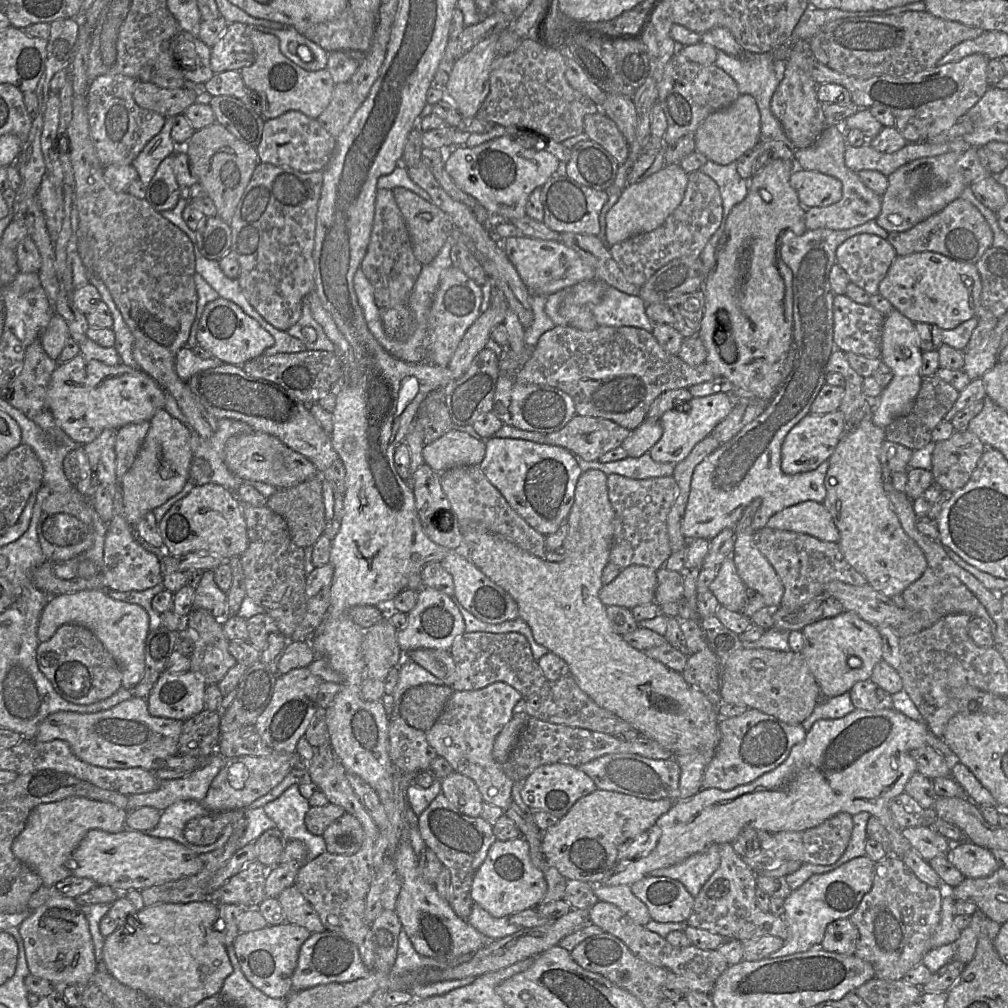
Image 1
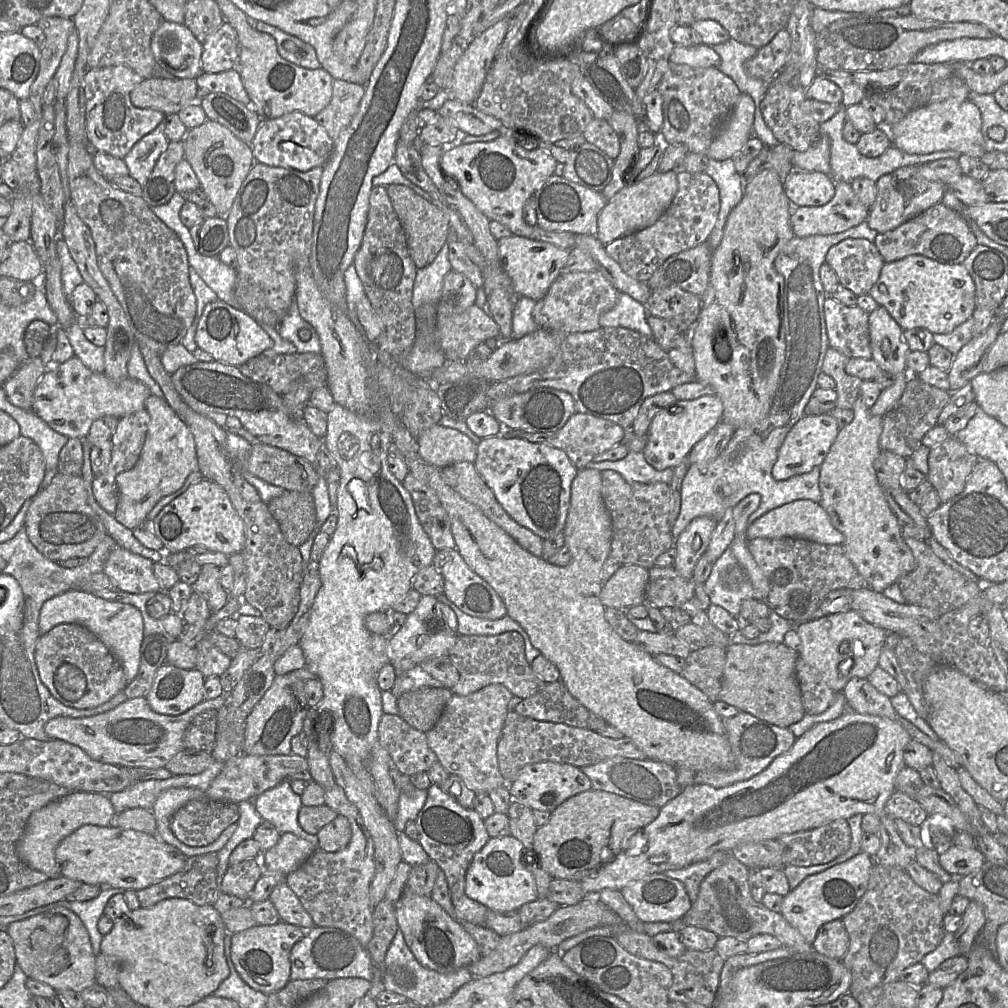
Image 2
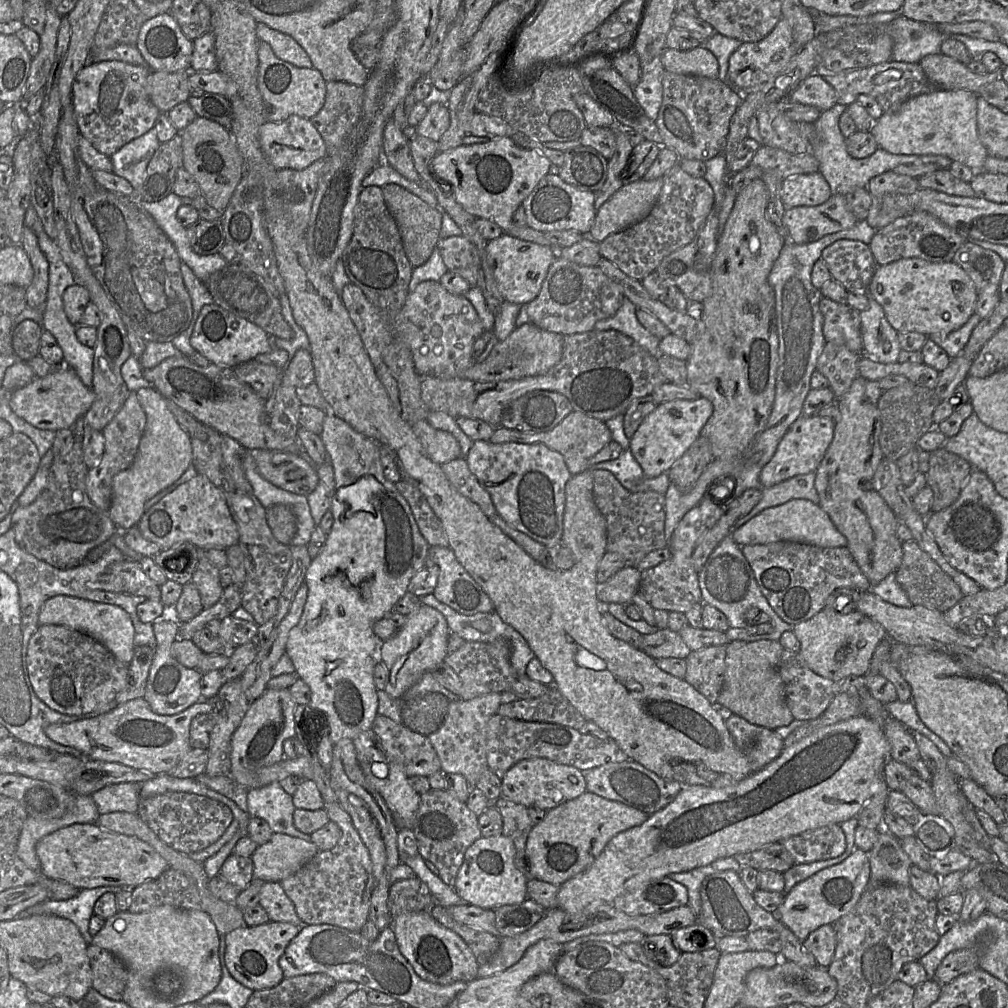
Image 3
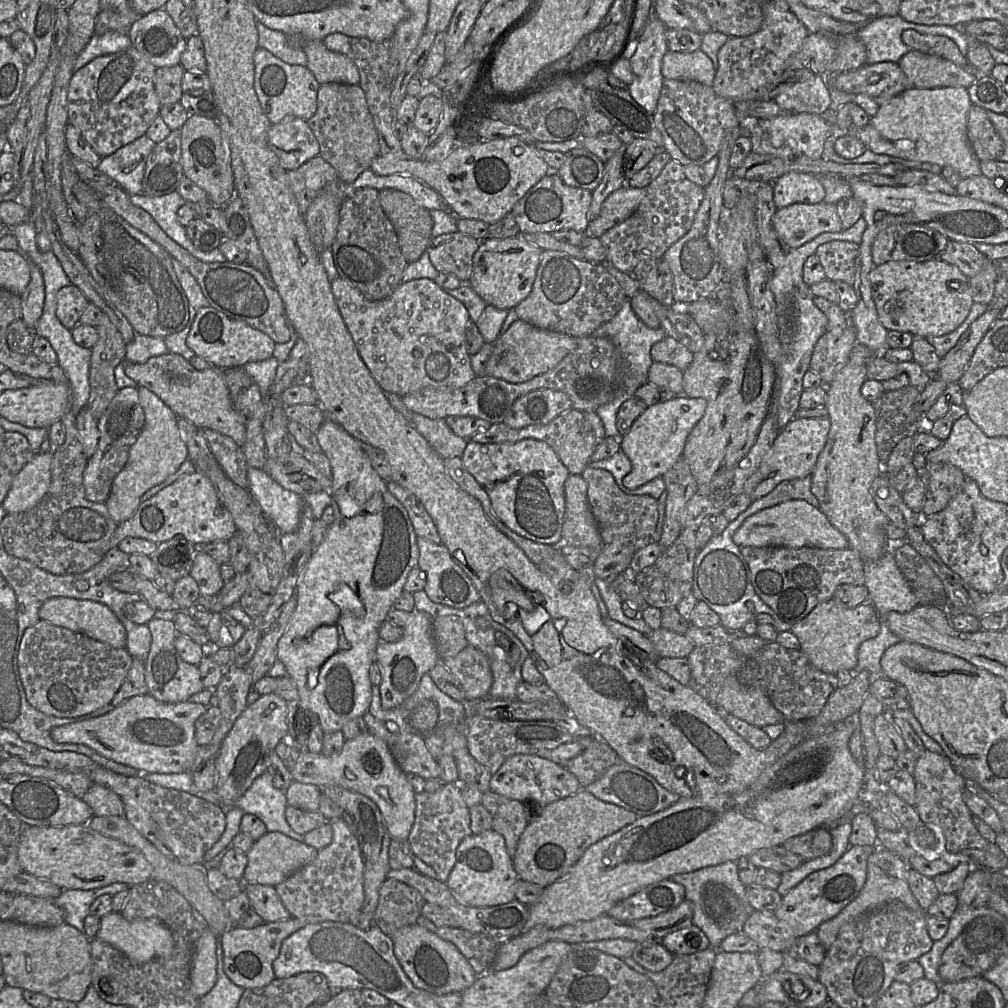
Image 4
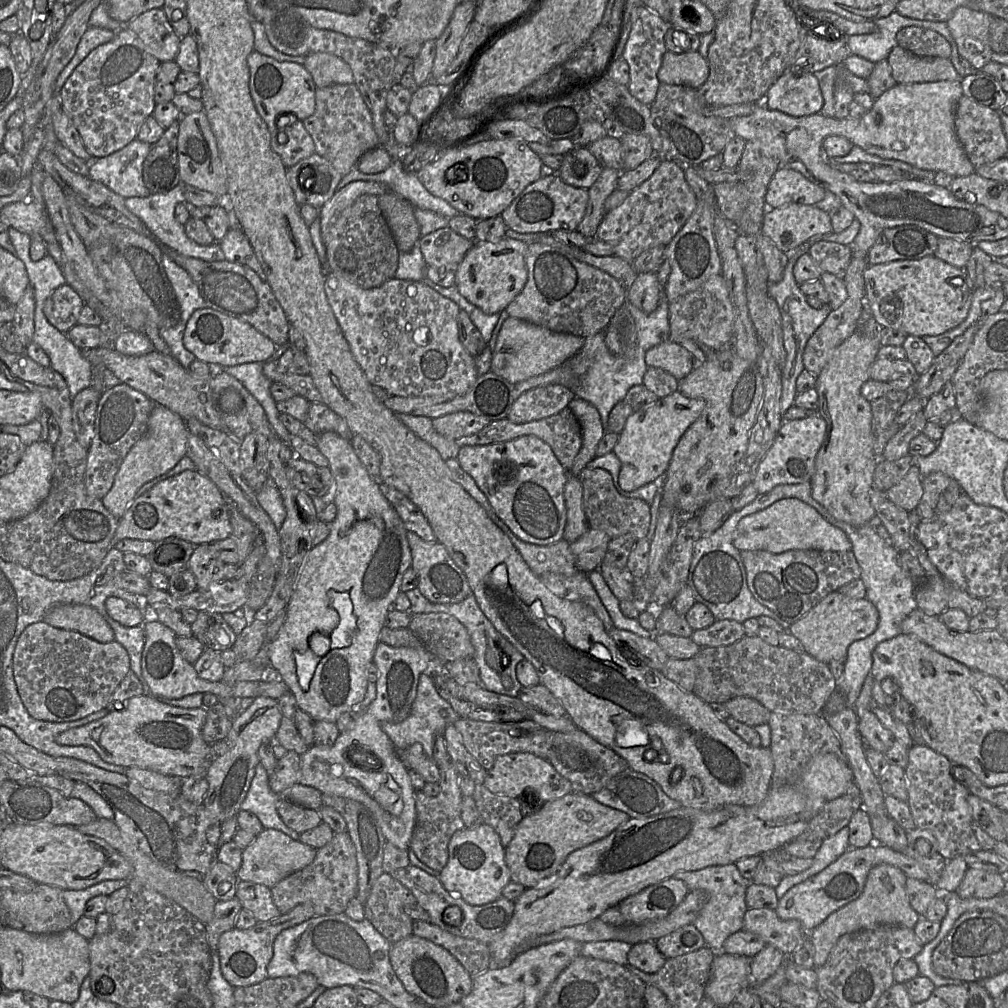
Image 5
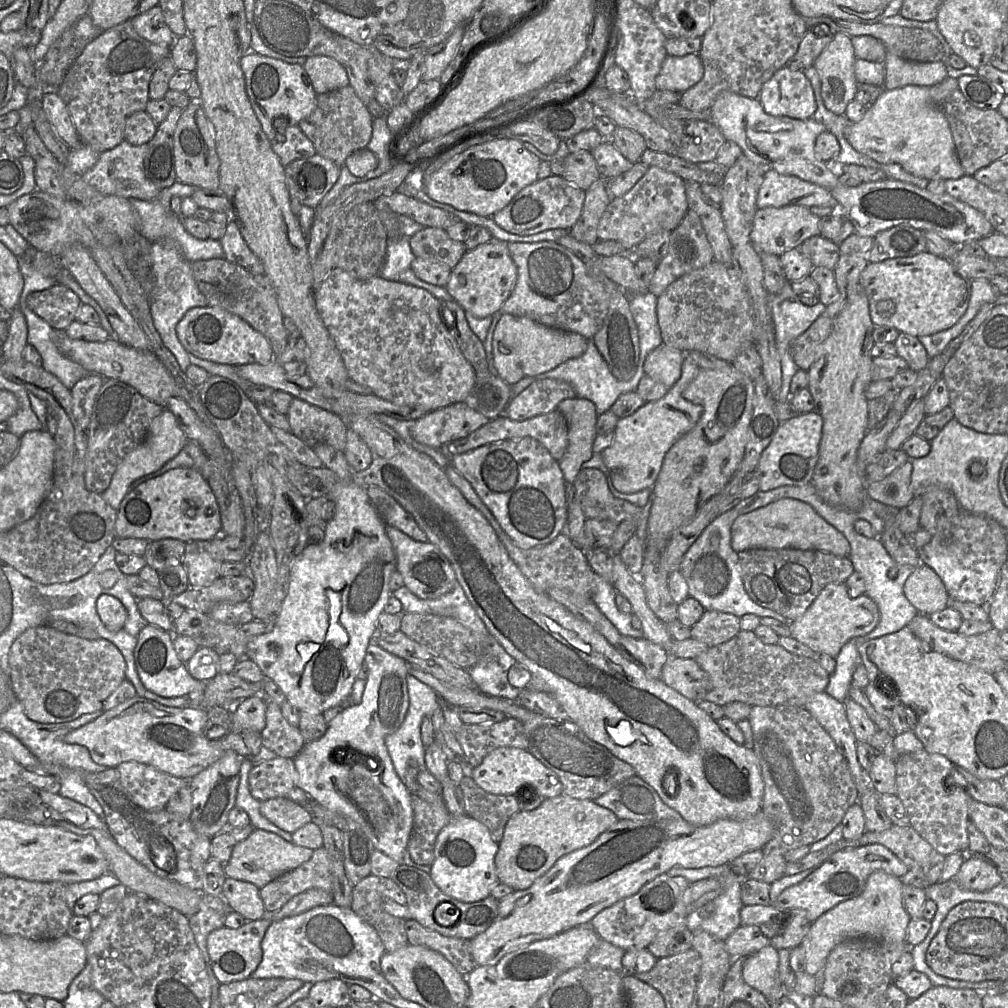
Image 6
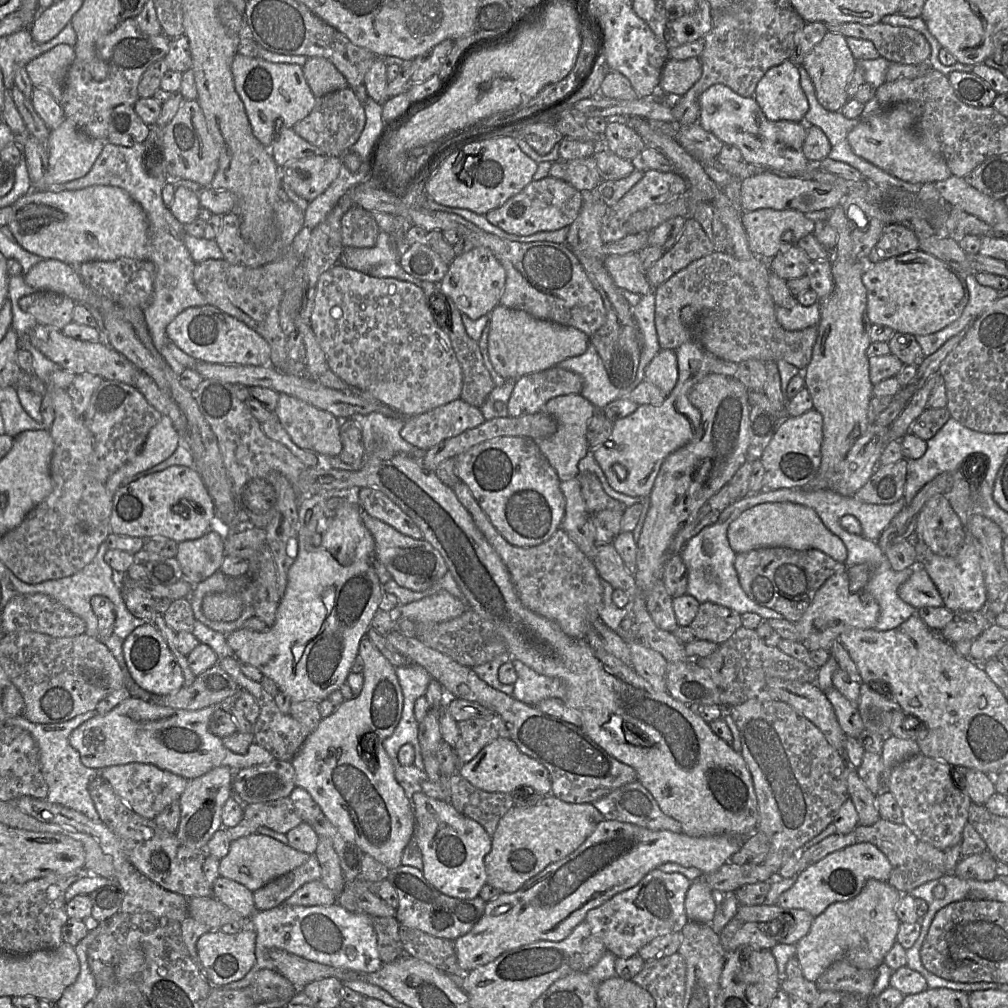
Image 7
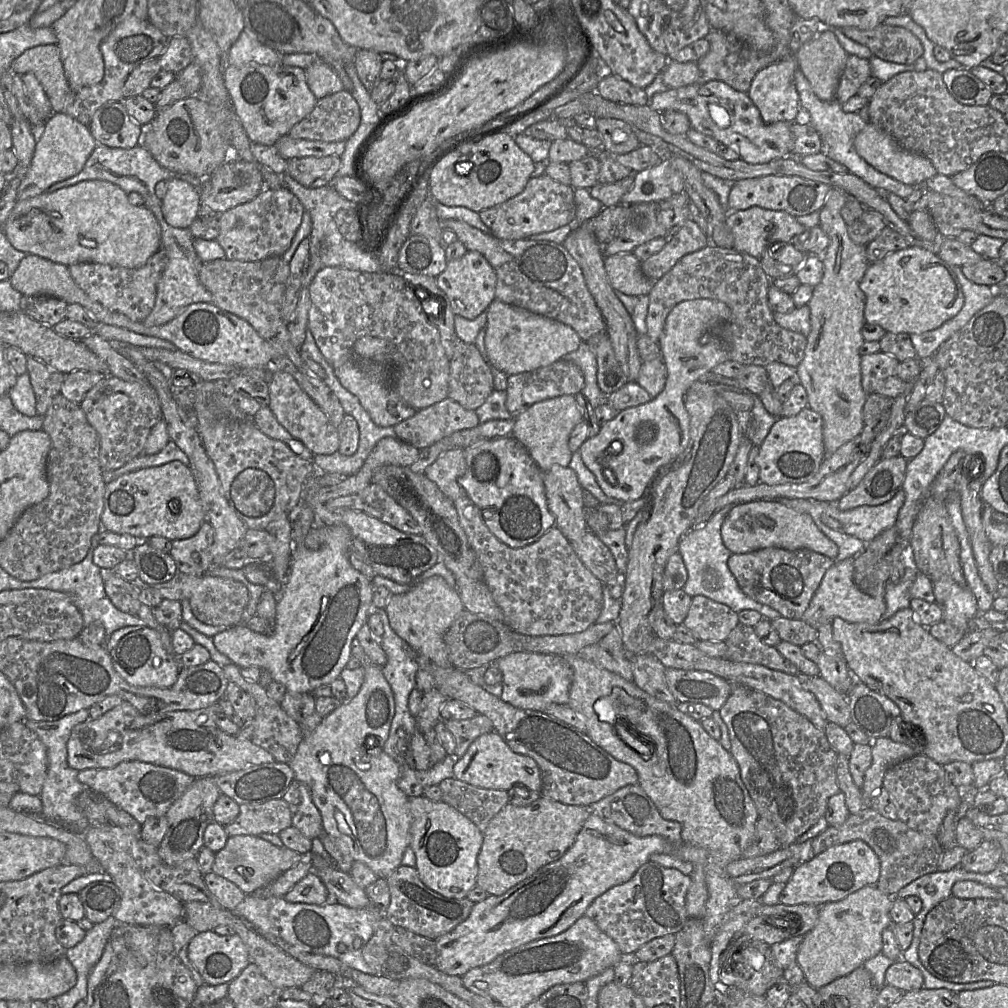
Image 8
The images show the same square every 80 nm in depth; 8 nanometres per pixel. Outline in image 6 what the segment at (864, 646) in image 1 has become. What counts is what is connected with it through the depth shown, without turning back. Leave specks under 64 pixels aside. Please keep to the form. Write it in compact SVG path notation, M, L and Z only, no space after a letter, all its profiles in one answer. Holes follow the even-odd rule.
M830 583L818 595L807 611L790 622L791 637L808 646L816 654L835 658L852 638L870 633L879 622L879 609L867 595L851 598L845 583Z

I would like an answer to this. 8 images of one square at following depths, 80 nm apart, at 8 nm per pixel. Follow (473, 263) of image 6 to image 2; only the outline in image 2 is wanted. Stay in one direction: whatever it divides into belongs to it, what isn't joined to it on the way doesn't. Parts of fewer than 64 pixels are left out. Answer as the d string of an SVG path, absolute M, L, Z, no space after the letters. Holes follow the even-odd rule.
M516 235L498 240L498 252L503 268L511 279L514 292L535 301L542 300L551 284L563 273L570 250L541 240Z

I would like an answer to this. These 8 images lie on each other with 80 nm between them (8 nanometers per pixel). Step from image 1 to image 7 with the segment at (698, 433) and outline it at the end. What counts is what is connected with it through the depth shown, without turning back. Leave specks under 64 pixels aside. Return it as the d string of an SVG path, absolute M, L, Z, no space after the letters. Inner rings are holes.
M696 341L682 344L675 352L679 371L678 380L673 390L665 397L663 402L658 405L640 405L632 414L613 422L609 441L591 450L610 487L616 492L643 499L648 497L664 459L672 452L689 443L700 426L701 413L690 402L689 392L696 383L710 373L710 367L717 357L705 350Z

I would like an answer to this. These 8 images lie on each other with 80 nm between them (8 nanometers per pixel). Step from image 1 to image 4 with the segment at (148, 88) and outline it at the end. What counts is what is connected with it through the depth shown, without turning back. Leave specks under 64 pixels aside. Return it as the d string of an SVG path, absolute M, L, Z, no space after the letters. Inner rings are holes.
M180 64L157 68L154 73L155 93L161 106L178 103L184 94L182 78L184 68Z

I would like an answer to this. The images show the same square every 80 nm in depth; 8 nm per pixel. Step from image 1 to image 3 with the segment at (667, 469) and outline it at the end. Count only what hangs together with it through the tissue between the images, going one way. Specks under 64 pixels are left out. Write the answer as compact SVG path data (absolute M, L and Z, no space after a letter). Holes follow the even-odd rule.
M623 450L614 460L590 465L590 469L610 471L624 488L634 493L654 491L664 495L670 484L668 473L654 478L644 477L641 466L630 450Z

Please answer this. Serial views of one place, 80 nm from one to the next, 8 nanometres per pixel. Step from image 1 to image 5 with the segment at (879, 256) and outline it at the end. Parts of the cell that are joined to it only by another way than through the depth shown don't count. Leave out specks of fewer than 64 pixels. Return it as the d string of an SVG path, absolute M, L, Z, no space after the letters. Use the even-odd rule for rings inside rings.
M821 240L811 245L808 254L822 272L831 273L843 278L850 263L853 248L827 240Z

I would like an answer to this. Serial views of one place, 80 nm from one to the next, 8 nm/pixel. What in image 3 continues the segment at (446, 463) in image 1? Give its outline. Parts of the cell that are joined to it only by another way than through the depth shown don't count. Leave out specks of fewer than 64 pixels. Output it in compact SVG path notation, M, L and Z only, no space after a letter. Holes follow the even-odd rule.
M426 420L409 424L420 441L425 455L442 465L461 457L457 439L449 432L433 428Z

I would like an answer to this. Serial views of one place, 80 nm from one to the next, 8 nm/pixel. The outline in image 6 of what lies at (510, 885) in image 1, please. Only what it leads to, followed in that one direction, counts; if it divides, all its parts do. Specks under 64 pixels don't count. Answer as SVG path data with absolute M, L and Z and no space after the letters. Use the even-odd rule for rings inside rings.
M452 816L449 823L439 832L434 845L434 862L429 875L435 885L446 895L463 903L473 903L491 895L492 889L500 884L496 873L495 856L498 844L491 838L486 826L468 816Z

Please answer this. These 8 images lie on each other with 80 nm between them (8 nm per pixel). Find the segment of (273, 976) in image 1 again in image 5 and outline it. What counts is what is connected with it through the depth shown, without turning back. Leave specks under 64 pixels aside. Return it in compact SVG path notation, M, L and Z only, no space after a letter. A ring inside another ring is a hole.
M302 903L280 916L258 922L248 929L233 928L221 934L217 945L221 972L234 987L249 986L266 979L267 966L273 957L273 944L277 935L290 927L298 925L314 916L311 903Z

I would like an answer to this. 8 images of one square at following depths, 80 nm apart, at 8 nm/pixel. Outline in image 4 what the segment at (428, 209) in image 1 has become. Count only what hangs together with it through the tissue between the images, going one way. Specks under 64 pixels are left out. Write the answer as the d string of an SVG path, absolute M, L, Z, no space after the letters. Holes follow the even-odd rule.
M393 188L381 189L379 200L394 226L405 259L408 263L417 261L433 238L430 211L420 206L411 195Z

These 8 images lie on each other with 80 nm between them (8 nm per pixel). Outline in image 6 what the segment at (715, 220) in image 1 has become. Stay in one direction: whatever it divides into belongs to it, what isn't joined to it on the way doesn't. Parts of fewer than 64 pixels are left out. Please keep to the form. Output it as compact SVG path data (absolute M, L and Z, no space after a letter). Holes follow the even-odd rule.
M650 166L647 173L621 197L611 199L599 222L599 240L615 240L626 251L634 249L648 236L659 231L673 231L682 222L689 210L686 196L686 181L680 176Z

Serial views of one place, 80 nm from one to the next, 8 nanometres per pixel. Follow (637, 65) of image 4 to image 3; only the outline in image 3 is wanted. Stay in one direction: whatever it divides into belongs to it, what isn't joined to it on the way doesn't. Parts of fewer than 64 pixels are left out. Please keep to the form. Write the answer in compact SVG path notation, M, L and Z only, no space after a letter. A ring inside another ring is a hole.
M655 57L641 68L641 76L633 86L633 93L645 114L655 121L662 104L664 74L661 57Z

